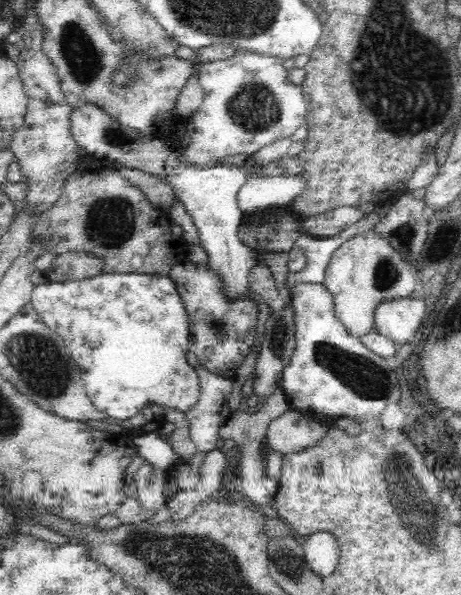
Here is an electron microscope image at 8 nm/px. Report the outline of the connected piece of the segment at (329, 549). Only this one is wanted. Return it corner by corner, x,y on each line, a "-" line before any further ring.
314,533
308,535
303,545
304,562
311,573
320,579
326,579
334,573
340,558
340,548
333,535

